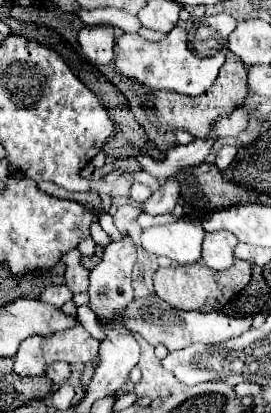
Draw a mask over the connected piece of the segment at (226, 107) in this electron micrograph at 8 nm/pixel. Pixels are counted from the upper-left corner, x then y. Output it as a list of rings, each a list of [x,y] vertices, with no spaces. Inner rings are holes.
[[[228,51],[218,77],[206,93],[202,93],[198,97],[188,97],[188,95],[180,95],[180,93],[172,93],[172,91],[158,91],[156,109],[172,129],[188,131],[194,137],[208,137],[208,131],[212,129],[214,121],[228,117],[238,103],[244,102],[248,95],[247,74],[248,70],[244,63],[232,51]]]

